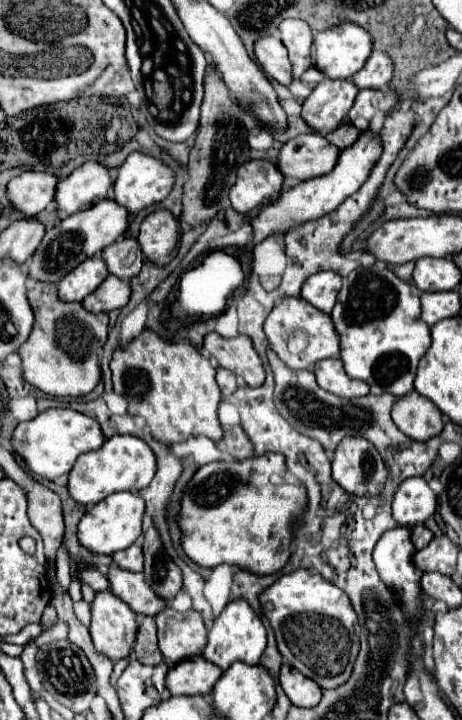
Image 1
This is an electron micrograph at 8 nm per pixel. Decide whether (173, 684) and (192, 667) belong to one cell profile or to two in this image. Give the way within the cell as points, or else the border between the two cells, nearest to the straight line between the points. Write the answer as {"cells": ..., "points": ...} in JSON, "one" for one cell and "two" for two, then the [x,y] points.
{"cells":"one","points":[[181,674]]}

